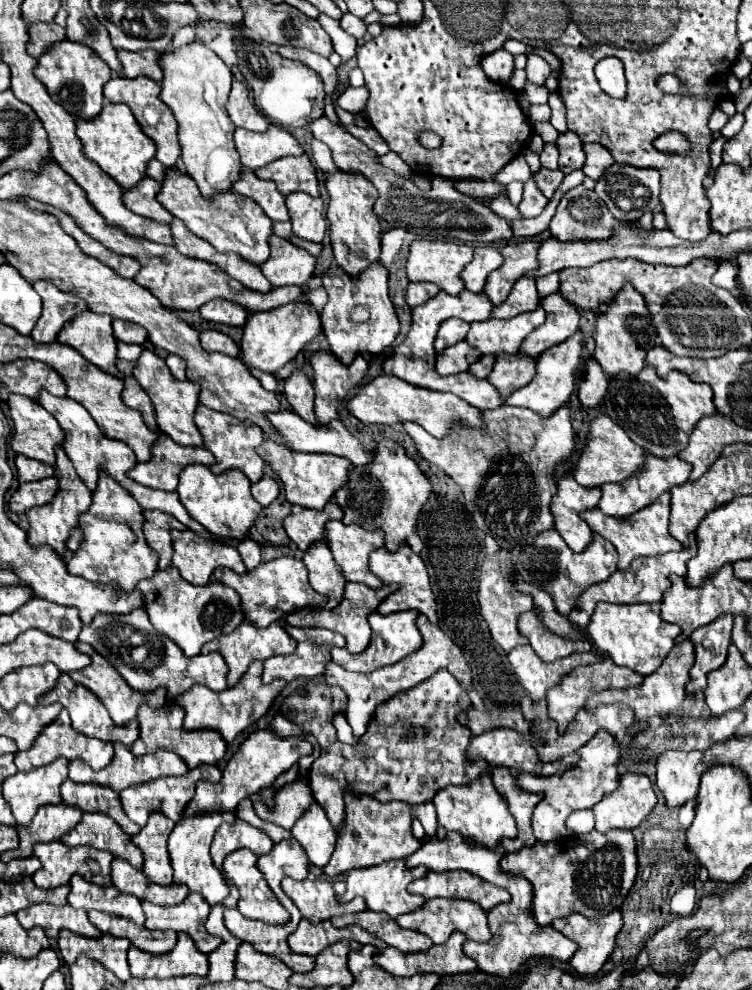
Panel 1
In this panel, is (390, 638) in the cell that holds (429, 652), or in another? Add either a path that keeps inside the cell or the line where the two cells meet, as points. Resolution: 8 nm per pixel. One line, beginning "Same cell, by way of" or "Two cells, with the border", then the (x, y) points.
Two cells, with the border (393, 664), (405, 659), (423, 645), (421, 633), (416, 625), (417, 616), (420, 613)

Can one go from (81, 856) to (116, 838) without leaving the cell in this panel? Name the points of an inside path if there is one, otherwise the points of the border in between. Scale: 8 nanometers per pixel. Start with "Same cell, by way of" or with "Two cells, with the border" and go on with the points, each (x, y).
Two cells, with the border (61, 841), (66, 847), (71, 848), (87, 845), (97, 848), (97, 850), (106, 850), (114, 858)

